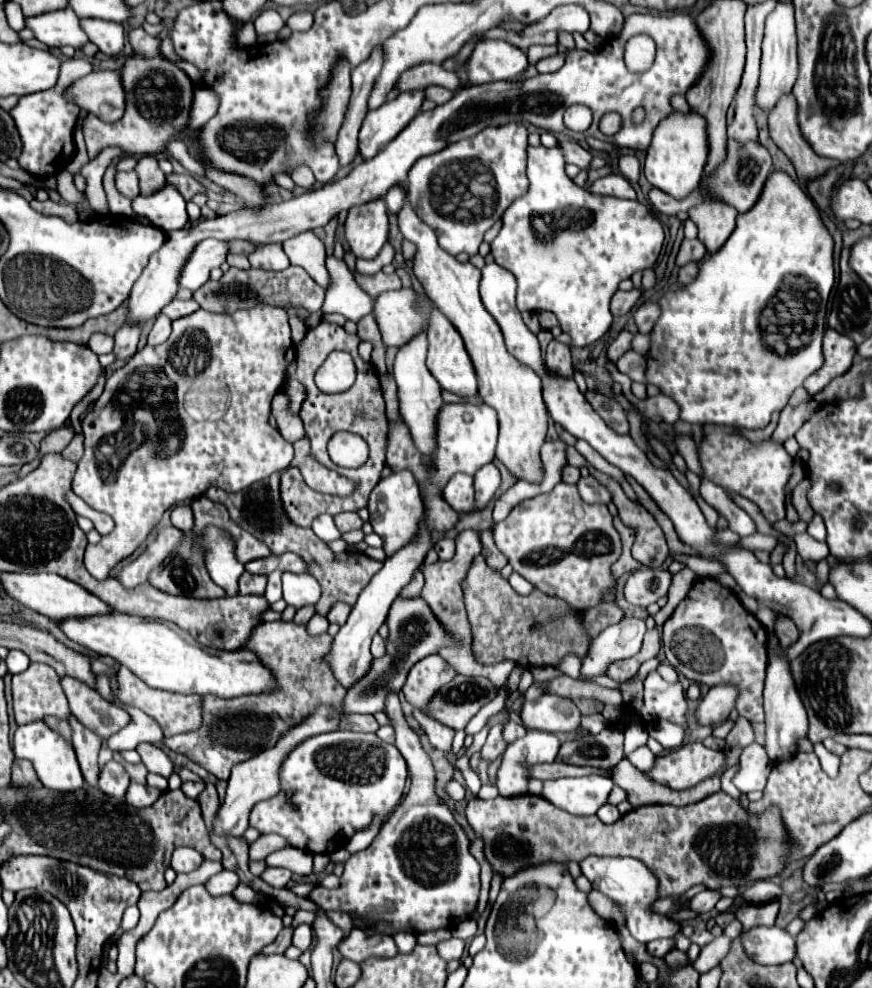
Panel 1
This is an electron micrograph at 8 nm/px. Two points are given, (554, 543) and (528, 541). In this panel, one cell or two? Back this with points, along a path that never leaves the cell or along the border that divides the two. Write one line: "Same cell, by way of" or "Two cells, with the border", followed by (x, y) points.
Same cell, by way of (541, 543)

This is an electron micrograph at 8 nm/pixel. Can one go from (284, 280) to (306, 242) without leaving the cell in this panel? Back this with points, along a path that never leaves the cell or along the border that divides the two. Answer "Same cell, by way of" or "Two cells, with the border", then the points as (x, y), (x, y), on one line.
Two cells, with the border (290, 265), (302, 267), (311, 276), (311, 279), (313, 279), (313, 281), (317, 283), (317, 285), (320, 285), (323, 289), (326, 290)

